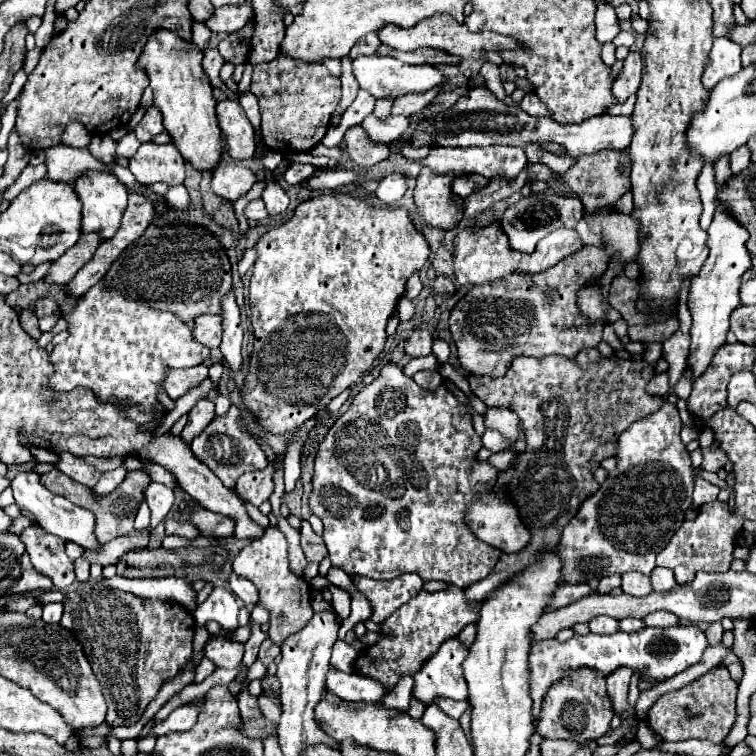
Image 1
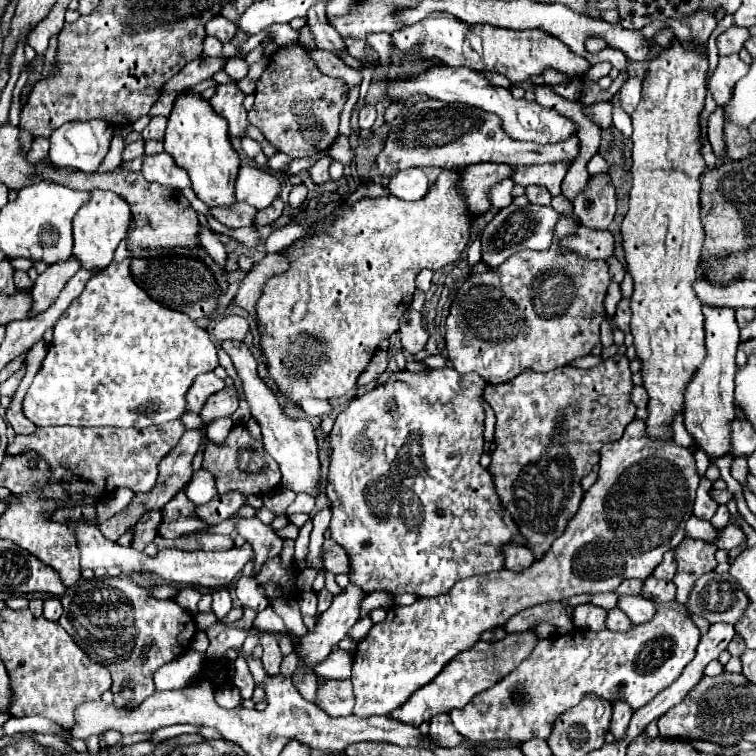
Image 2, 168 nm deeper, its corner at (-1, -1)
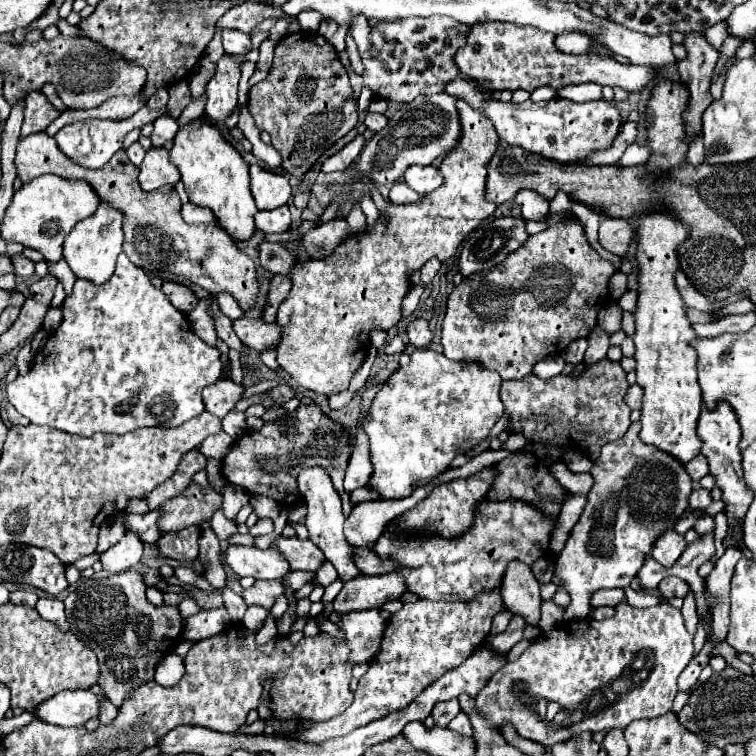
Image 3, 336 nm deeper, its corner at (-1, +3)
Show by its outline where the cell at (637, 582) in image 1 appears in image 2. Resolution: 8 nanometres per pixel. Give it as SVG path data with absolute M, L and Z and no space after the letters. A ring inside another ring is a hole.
M651 575L643 581L641 597L649 599L649 601L655 601L655 603L673 601L675 599L675 585L673 585L673 581L659 581Z

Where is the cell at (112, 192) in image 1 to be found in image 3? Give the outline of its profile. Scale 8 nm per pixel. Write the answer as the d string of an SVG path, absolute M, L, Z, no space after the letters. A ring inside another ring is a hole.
M99 203L91 217L79 221L79 225L73 227L73 231L67 235L67 241L63 241L63 259L69 263L77 279L87 279L95 285L103 285L111 279L123 243L121 221L123 215L117 209L109 207L107 203Z

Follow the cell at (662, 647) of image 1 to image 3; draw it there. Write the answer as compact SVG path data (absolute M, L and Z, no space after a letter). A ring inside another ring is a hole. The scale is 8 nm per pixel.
M619 601L615 605L615 617L603 621L591 621L591 617L567 621L555 629L555 635L539 635L515 663L503 665L503 669L487 681L475 697L475 705L493 727L499 729L503 723L511 721L521 737L549 747L581 731L607 733L609 729L625 729L635 719L653 719L669 713L677 695L677 677L691 657L693 637L687 633L679 609L667 603L637 609Z

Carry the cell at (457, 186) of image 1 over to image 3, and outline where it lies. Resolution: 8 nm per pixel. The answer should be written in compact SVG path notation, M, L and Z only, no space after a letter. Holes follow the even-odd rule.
M527 189L515 197L515 203L521 207L523 219L539 221L549 213L549 203L543 197L539 197L539 193L531 193Z

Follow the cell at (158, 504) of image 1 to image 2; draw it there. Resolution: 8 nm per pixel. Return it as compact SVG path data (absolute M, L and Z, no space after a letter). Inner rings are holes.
M153 509L151 513L145 513L137 525L135 525L135 539L133 539L133 547L143 551L143 547L153 541L159 533L159 525L161 525L163 517L161 517L161 509Z

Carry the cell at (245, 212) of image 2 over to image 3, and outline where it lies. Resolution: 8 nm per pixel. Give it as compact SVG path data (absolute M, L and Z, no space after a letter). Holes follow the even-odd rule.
M185 203L181 209L181 215L187 223L217 223L213 213L205 207L197 207L193 203Z

